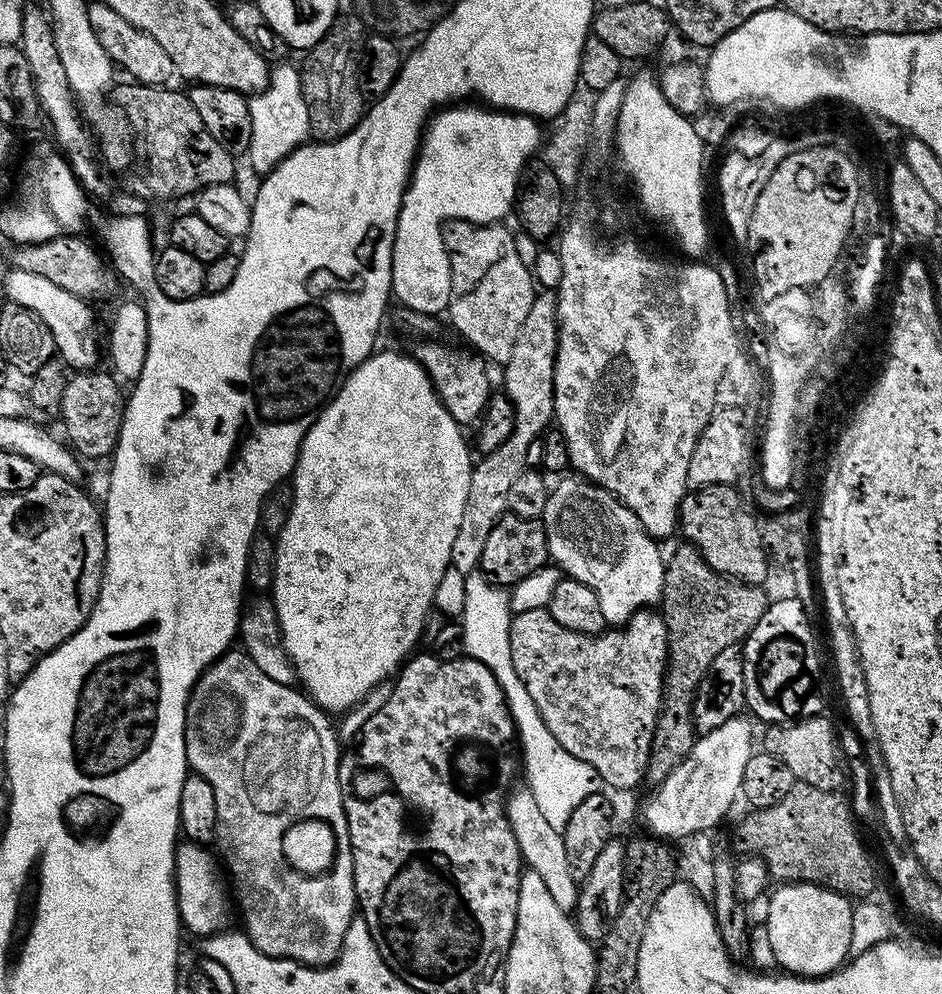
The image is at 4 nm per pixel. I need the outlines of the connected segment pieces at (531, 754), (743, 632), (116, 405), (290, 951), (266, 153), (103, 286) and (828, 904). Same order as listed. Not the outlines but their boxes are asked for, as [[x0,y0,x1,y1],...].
[[462,570,598,833],[647,543,769,786],[58,370,126,460],[184,650,358,966],[246,62,312,174],[10,234,117,302],[768,884,853,978]]

